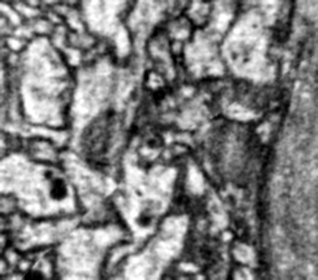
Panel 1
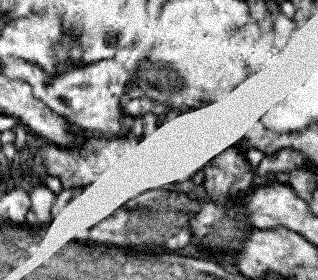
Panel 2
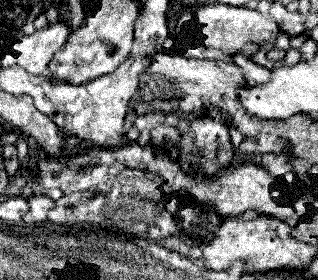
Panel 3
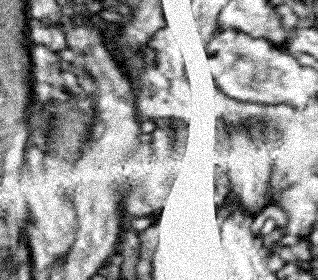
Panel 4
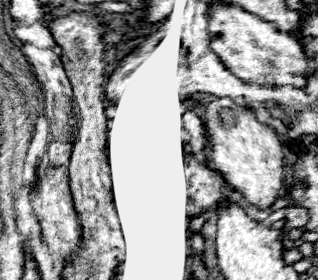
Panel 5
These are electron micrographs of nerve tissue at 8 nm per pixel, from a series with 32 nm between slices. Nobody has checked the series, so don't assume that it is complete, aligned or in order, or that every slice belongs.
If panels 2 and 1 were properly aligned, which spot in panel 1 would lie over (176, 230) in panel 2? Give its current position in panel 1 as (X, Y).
(249, 133)

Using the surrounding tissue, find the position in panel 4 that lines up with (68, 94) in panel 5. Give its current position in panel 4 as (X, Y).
(80, 104)

